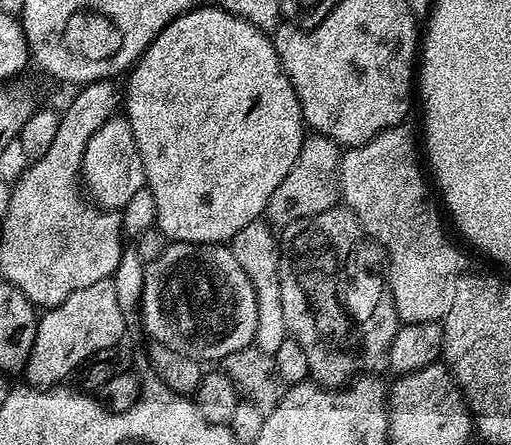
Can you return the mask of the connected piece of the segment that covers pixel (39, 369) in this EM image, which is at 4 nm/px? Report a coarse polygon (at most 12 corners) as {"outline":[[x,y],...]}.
{"outline":[[112,279],[38,319],[23,369],[31,388],[68,381],[120,345],[127,317]]}

